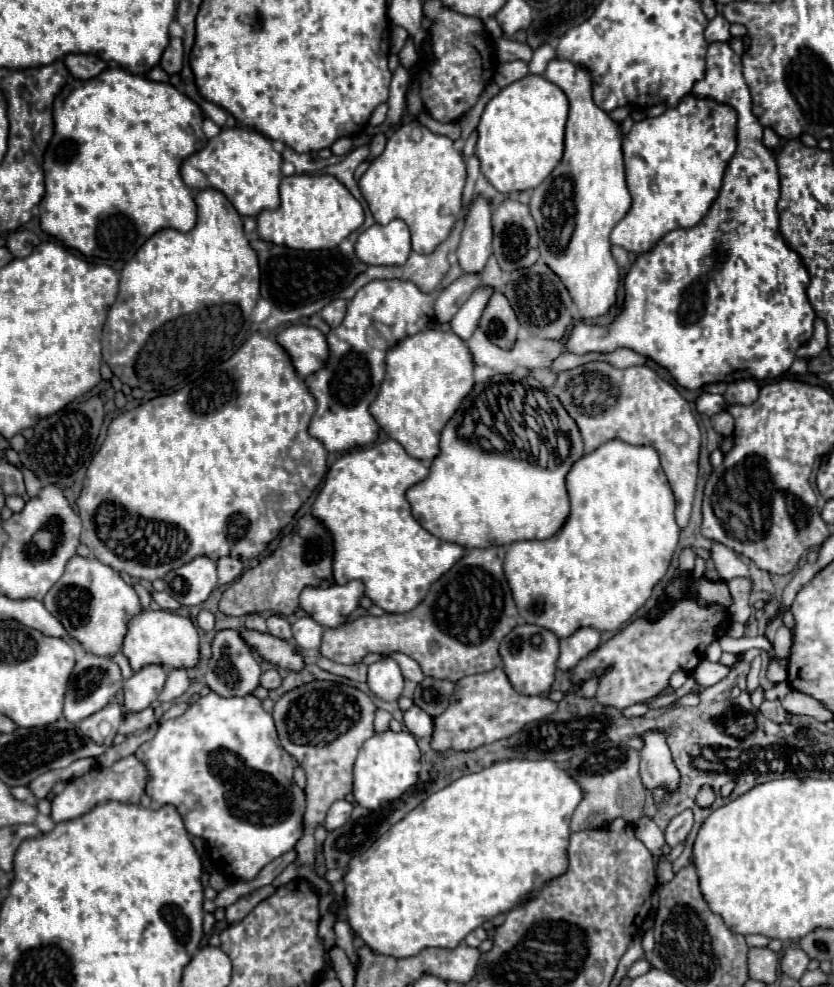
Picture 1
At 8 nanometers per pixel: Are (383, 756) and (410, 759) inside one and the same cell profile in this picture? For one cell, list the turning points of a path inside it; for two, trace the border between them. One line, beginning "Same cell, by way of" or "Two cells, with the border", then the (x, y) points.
Same cell, by way of (402, 760)

